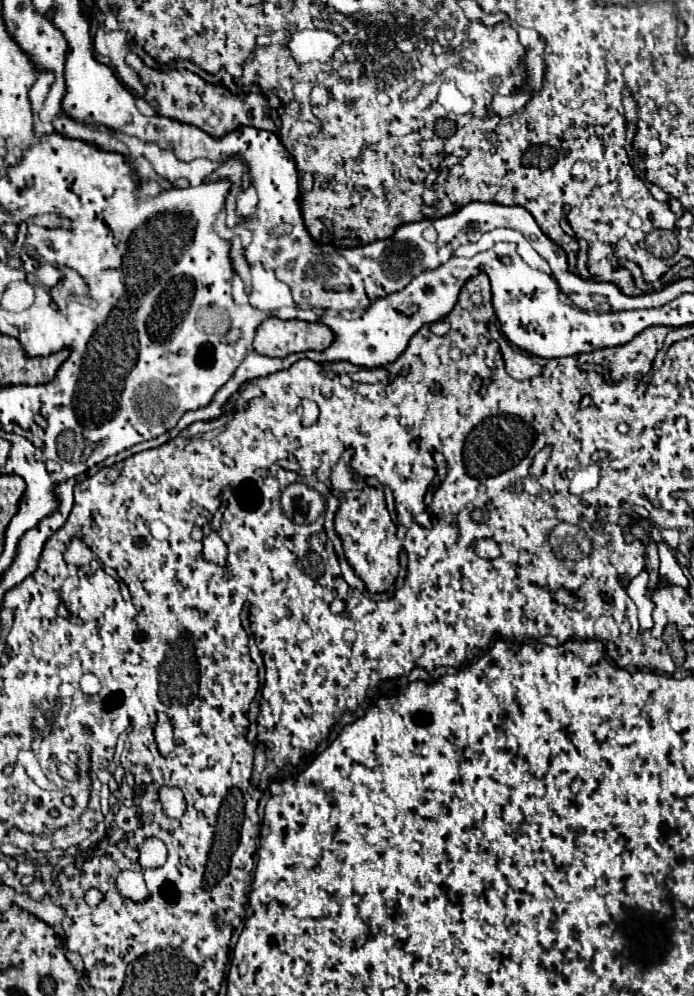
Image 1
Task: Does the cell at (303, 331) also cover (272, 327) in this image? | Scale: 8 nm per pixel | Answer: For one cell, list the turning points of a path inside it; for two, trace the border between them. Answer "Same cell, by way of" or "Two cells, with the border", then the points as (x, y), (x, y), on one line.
Same cell, by way of (288, 330)

